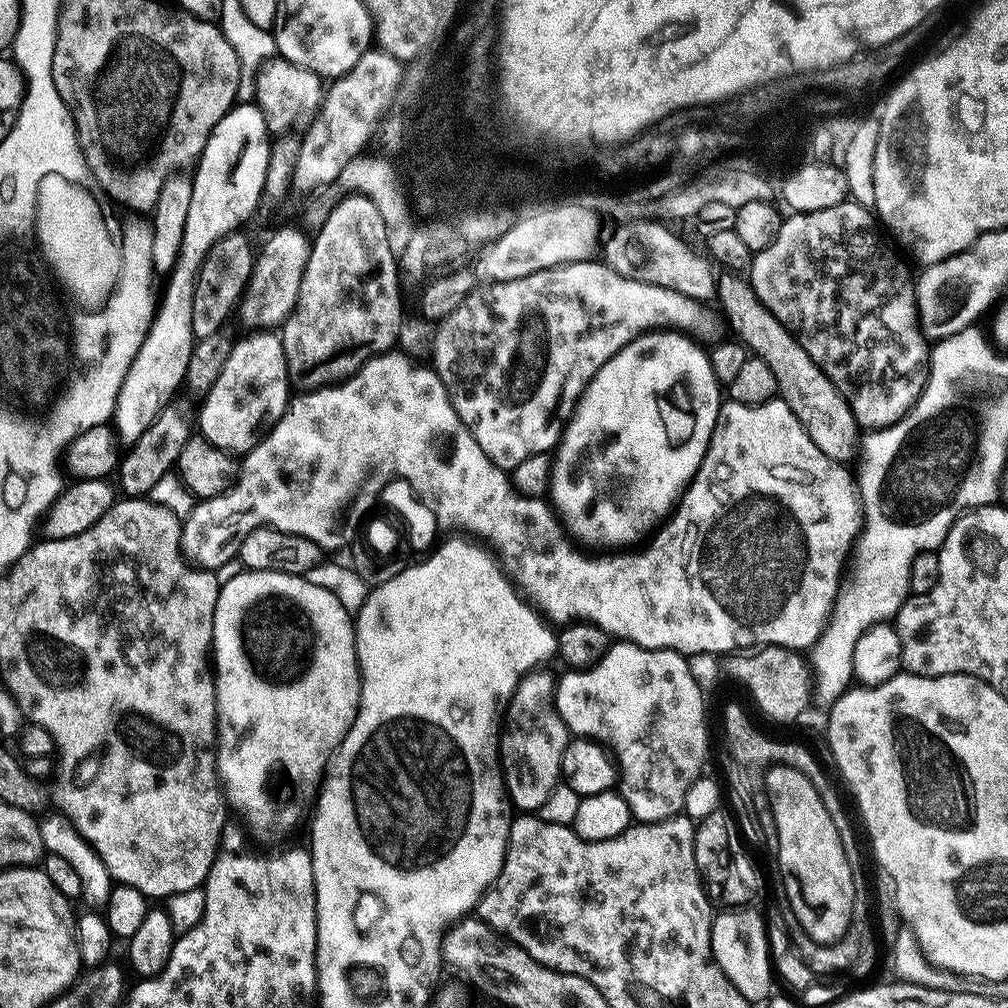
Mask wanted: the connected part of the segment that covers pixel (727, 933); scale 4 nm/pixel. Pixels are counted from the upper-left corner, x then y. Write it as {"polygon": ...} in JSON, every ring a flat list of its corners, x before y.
{"polygon":[[724,910,717,911,712,917,712,957,716,959,716,964,724,972,724,977,750,1002,767,1001,773,995,772,989,772,968,774,972,774,962,768,957,768,946,770,939,766,927,765,917,760,917,756,912,744,912,748,910]]}

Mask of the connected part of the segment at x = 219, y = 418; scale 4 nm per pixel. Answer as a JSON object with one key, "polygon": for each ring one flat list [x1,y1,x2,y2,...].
{"polygon":[[272,330,253,331,245,340,237,339,233,343,230,358,226,358,226,366,222,366,222,374,218,374,218,382,214,382,207,396,203,397,199,435,205,436,215,448,221,448,224,452,246,454,280,421,282,414,288,409,289,399,286,354,279,335]]}

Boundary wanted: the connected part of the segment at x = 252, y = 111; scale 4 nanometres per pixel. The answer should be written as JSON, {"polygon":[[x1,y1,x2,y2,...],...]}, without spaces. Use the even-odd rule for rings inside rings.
{"polygon":[[240,102,214,126,203,152,195,161,192,176,190,210,186,214,186,230,182,230,182,246,172,271,167,273,164,297,158,300,152,325,116,395,114,432,119,443,131,446,156,421,156,415,173,403,175,394,186,380,186,366,194,347,192,335,192,303,194,286,206,254,223,236,237,231,256,212,265,195,270,133,264,115,252,102]]}

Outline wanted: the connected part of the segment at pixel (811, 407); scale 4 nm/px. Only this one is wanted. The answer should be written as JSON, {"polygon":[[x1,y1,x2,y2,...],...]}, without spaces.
{"polygon":[[724,272,716,282,716,300,725,319,730,320,741,343,755,356,762,358,774,373,779,397,790,406,791,412,803,424,811,441,827,457,840,463,853,459,858,446,858,425,849,404,830,382,827,374,810,358,796,336,764,306,748,282,735,273]]}

